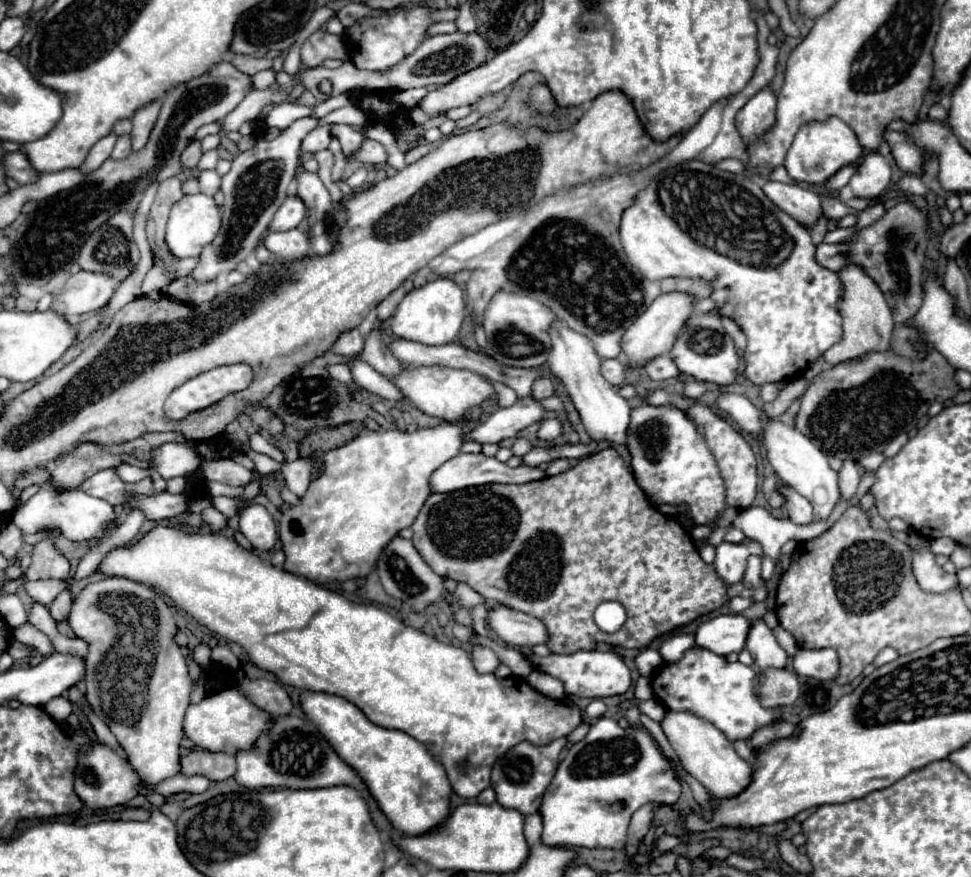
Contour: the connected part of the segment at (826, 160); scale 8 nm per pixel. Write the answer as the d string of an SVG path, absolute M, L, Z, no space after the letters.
M831 118L827 122L809 122L797 132L797 136L787 152L785 168L787 168L789 176L797 182L825 184L843 166L859 162L861 156L863 156L863 146L859 144L855 132L839 118Z

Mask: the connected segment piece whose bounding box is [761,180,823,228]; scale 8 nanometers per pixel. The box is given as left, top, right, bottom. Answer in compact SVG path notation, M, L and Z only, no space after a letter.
M773 180L761 182L761 186L763 192L771 198L771 202L775 202L775 206L779 206L783 212L787 212L803 226L813 228L821 220L823 216L821 198L815 192L803 190L797 184L781 184Z

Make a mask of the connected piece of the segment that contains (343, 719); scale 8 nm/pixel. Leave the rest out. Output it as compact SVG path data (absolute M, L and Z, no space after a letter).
M305 692L301 696L305 716L317 724L331 748L347 762L363 780L369 796L387 816L393 830L403 838L423 836L435 830L451 814L449 798L453 794L443 766L439 766L427 748L401 730L381 728L365 718L365 714L345 698L321 692Z

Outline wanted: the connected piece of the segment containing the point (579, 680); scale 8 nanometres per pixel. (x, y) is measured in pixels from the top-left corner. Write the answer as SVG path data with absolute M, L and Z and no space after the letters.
M579 650L575 654L563 656L563 654L551 654L551 656L531 656L529 658L533 668L543 670L545 674L551 674L553 678L559 678L565 684L565 692L579 696L579 698L607 698L607 696L621 696L625 694L631 686L631 670L627 668L627 664L623 662L623 658L619 658L613 652L599 652L599 650Z

